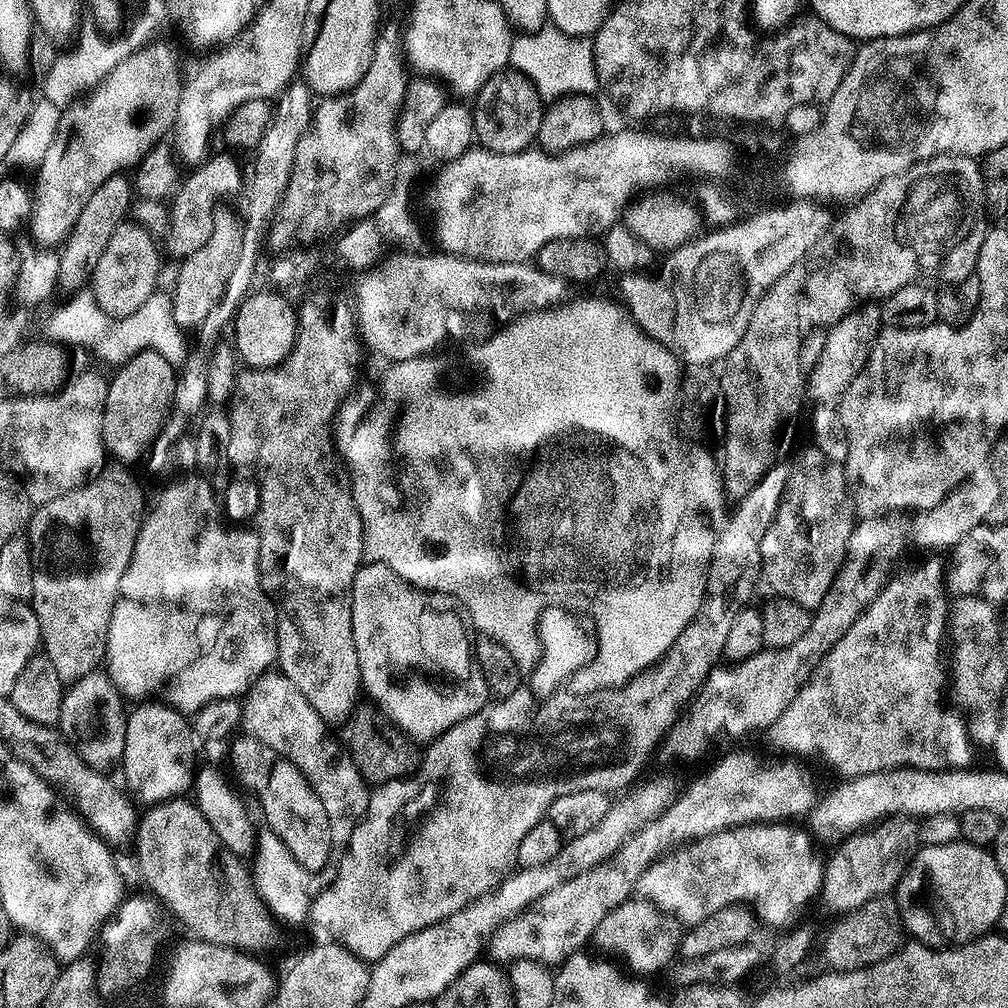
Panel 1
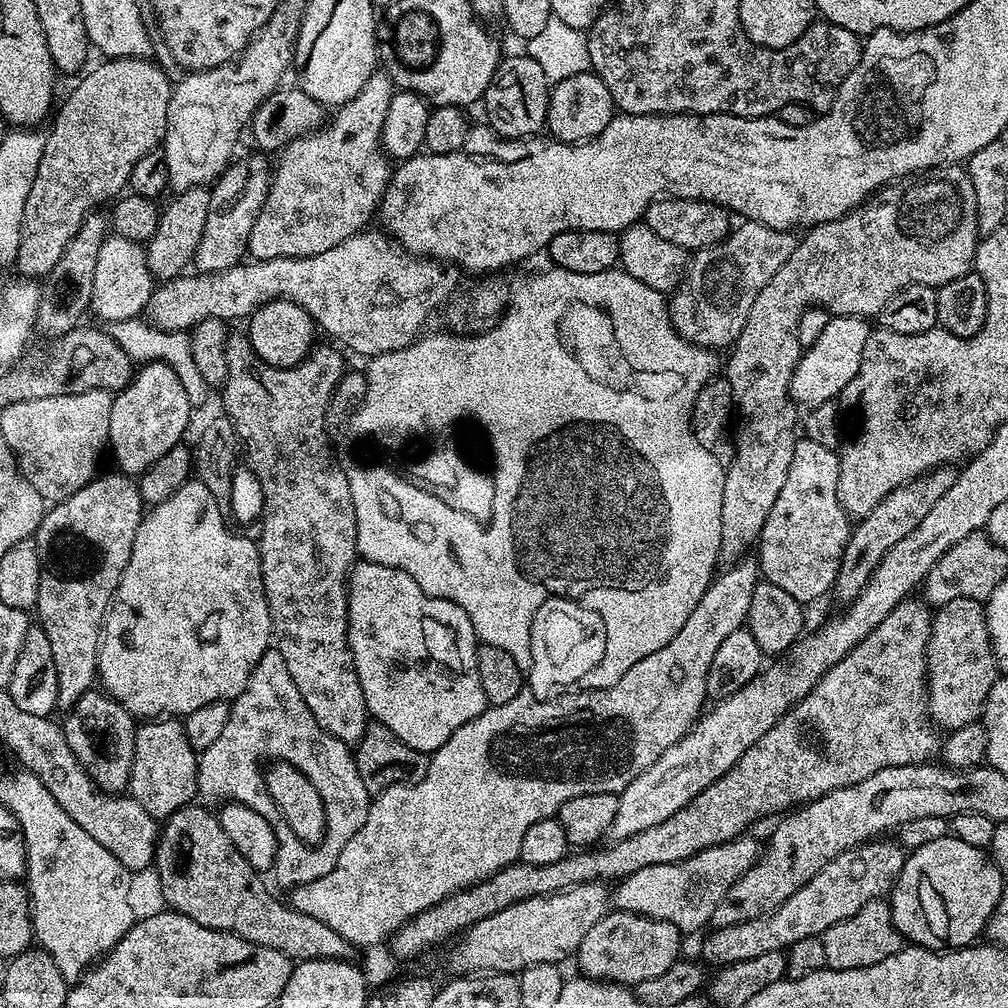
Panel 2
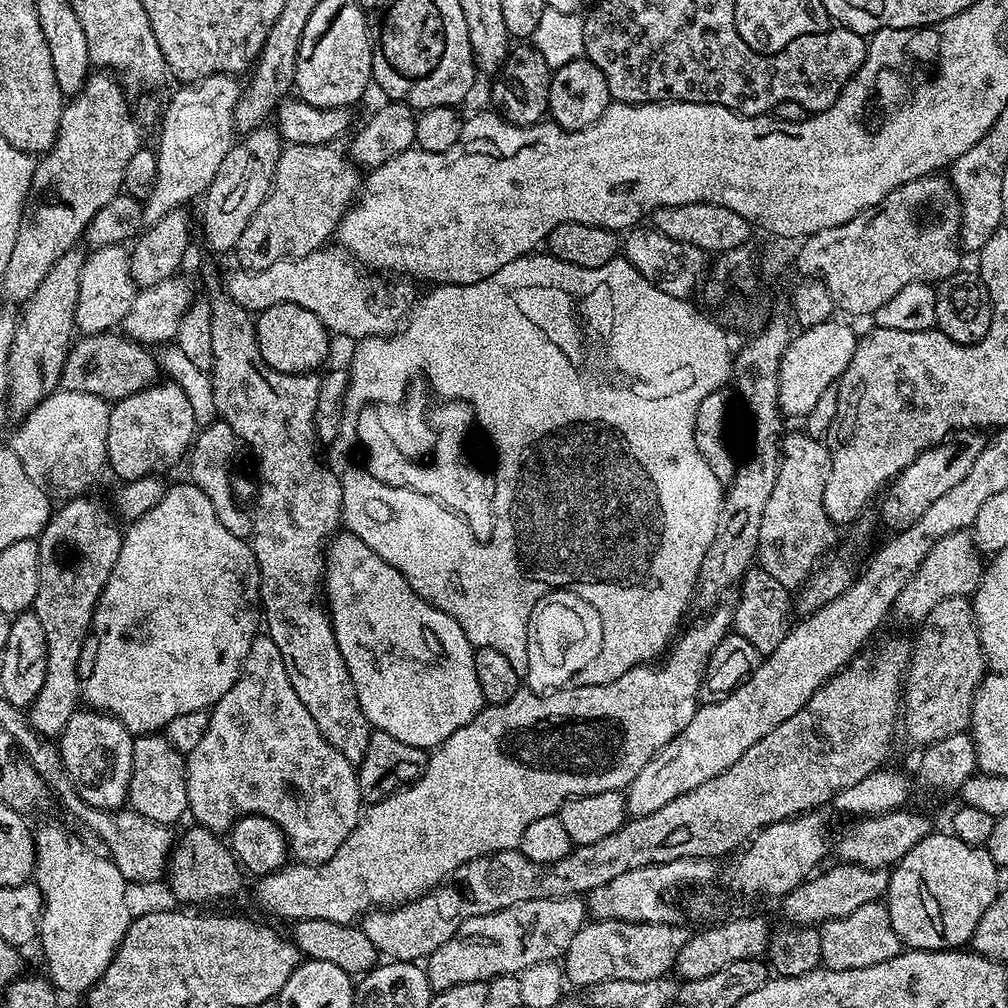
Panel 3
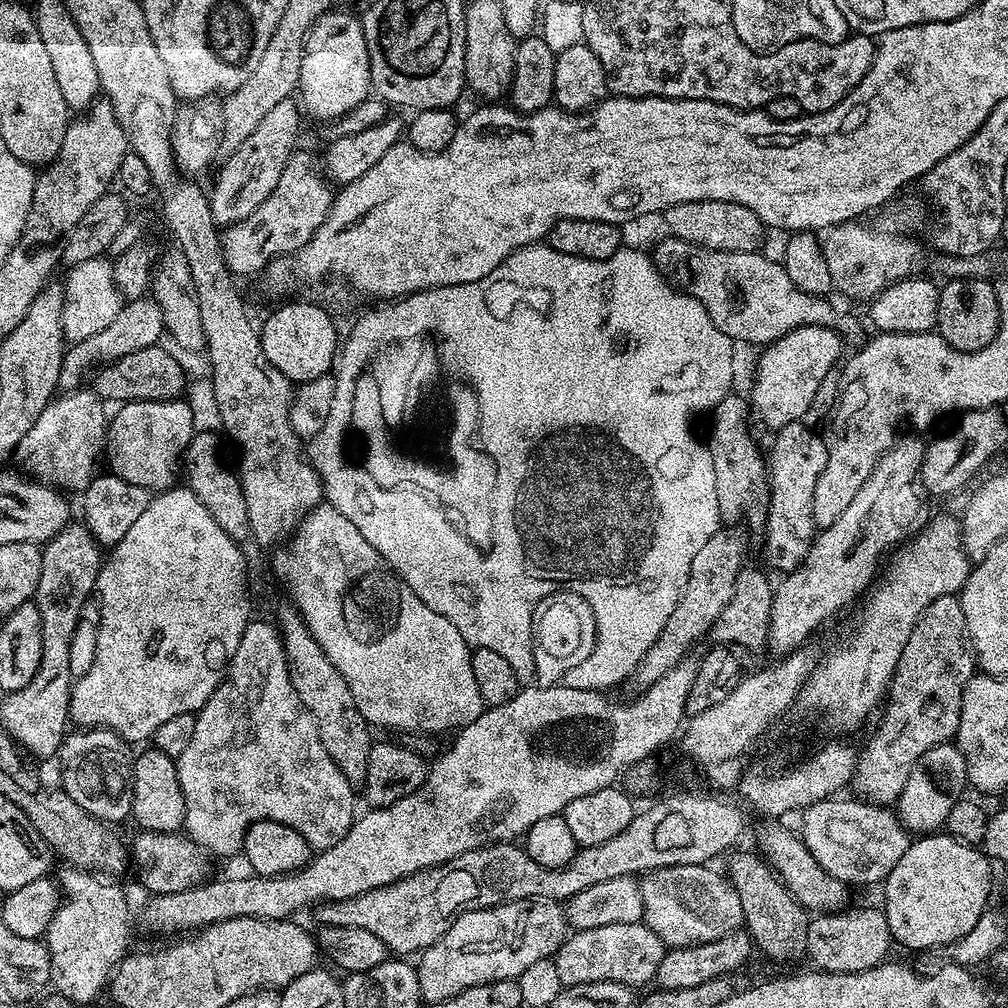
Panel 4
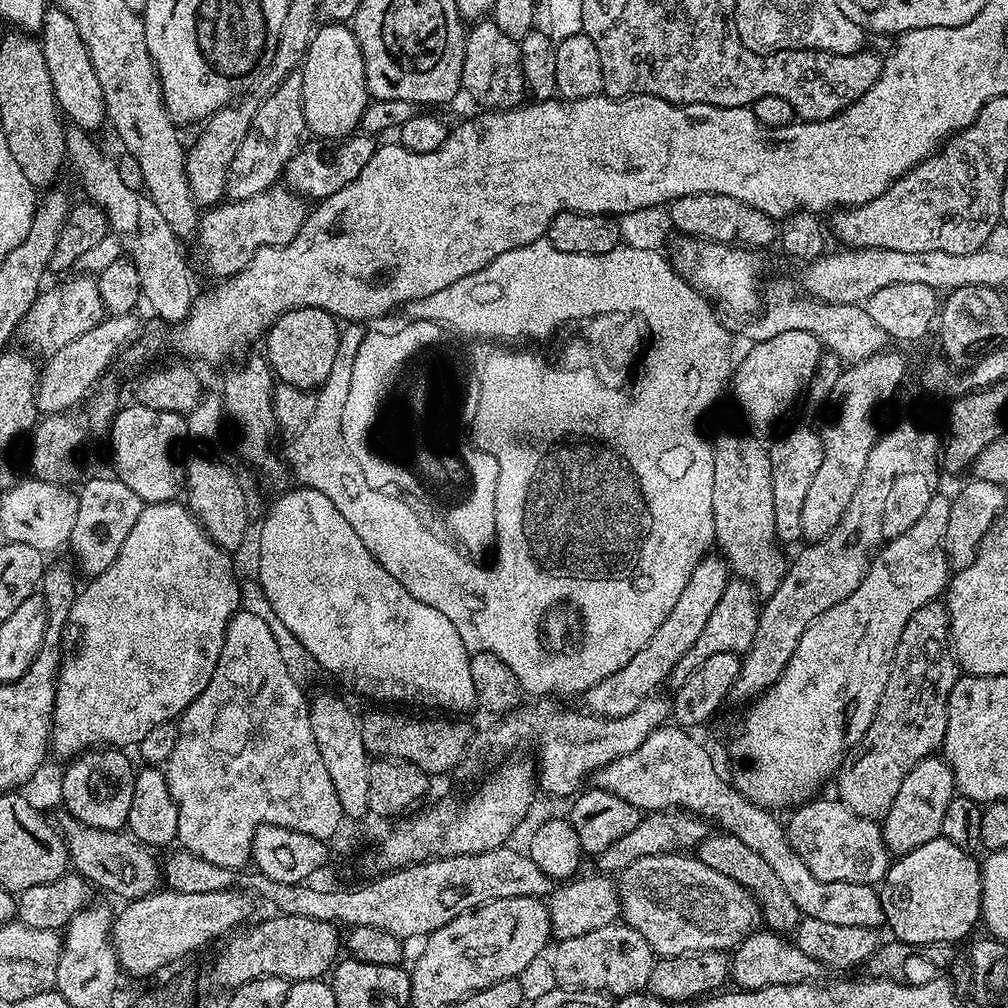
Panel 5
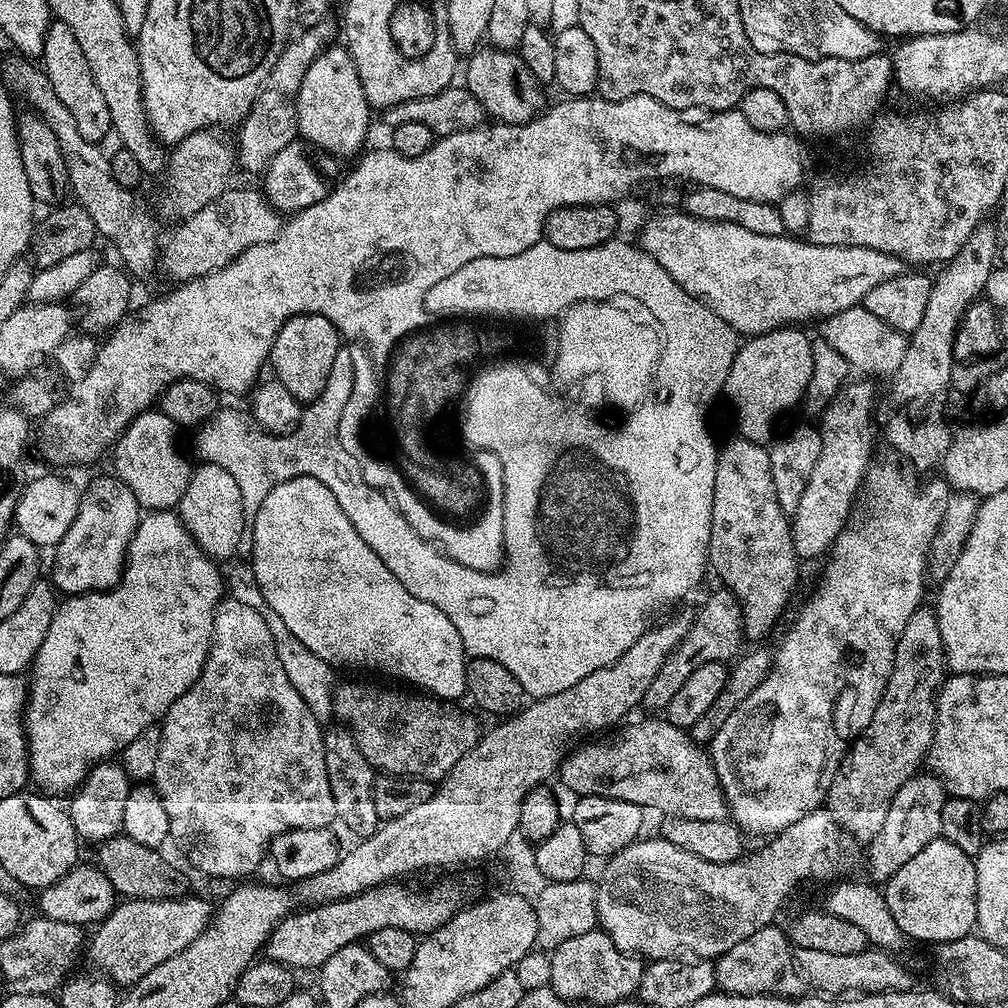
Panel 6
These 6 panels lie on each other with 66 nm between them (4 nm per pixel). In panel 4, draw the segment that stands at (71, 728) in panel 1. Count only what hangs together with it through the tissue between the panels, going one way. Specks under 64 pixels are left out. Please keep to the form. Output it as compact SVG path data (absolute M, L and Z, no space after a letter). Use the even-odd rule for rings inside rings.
M85 728L72 730L64 737L64 746L58 760L64 763L60 772L62 790L86 814L108 826L116 826L119 820L128 820L132 815L132 766L133 757L128 757L129 741L123 740L111 728Z

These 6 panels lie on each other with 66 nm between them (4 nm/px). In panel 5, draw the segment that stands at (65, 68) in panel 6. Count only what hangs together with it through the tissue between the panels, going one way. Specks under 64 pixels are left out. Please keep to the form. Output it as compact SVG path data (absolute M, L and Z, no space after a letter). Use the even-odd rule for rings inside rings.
M49 6L38 39L42 54L46 58L46 70L50 70L56 107L66 117L67 123L89 134L95 133L95 128L105 127L106 113L102 86L98 82L98 74L94 74L94 62L90 62L86 42L82 42L82 34L78 34L74 21L62 9Z

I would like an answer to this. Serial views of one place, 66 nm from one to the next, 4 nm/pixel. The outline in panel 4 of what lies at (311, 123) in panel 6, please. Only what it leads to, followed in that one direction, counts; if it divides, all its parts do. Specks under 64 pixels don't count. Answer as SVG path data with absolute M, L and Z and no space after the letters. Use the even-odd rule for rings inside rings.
M329 10L319 16L316 25L310 30L308 41L302 54L302 70L298 85L298 100L303 111L308 112L319 122L337 120L342 114L354 110L358 102L369 99L372 79L370 78L370 54L364 37L364 26L359 15L351 11Z

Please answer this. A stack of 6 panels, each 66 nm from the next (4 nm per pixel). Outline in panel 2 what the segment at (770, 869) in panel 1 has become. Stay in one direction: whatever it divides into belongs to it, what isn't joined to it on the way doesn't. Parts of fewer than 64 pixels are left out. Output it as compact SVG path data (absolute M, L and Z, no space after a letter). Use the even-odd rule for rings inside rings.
M749 838L728 840L725 844L716 844L713 848L702 850L697 856L679 860L673 864L651 864L642 870L634 870L634 874L624 877L614 888L614 904L621 912L633 912L639 916L649 916L655 920L665 920L676 925L681 934L696 932L703 924L712 919L718 902L734 886L734 882L743 872L758 859L758 844ZM712 864L709 868L704 868ZM708 896L708 904L700 905L696 900L704 900ZM680 899L684 901L680 904ZM692 900L692 901L688 901ZM685 916L688 920L680 920Z

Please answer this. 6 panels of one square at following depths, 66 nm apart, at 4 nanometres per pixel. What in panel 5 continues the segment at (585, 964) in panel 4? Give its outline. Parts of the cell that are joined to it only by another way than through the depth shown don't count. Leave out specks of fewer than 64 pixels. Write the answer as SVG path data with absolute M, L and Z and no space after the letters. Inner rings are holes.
M617 922L602 926L602 930L590 930L590 934L578 934L578 938L566 938L555 946L556 953L551 953L550 959L559 987L602 992L615 998L645 991L650 982L654 963L652 947L629 924Z

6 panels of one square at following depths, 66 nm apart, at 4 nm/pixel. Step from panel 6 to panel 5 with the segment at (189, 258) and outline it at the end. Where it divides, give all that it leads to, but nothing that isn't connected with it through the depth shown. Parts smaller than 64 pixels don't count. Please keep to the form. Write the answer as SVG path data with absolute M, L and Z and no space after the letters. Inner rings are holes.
M273 186L249 200L221 202L209 207L201 215L198 229L204 264L216 278L236 276L254 258L254 254L258 254L258 250L289 244L302 230L309 213L309 205L287 186Z

